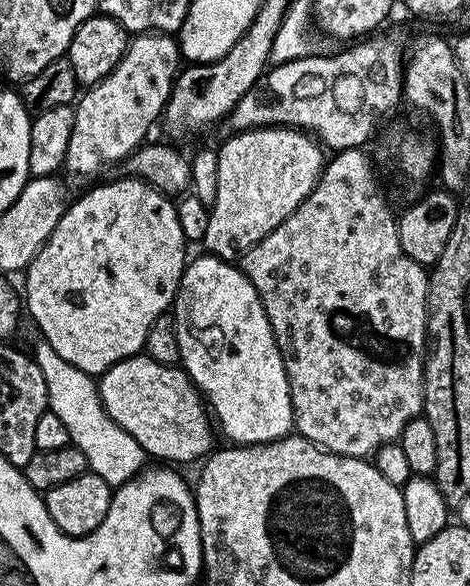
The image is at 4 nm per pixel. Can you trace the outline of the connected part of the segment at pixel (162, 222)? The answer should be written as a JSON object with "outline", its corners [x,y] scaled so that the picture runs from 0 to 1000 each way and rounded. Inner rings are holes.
{"outline":[[[285,302],[270,305],[245,305],[238,312],[219,312],[196,326],[185,326],[168,341],[153,345],[143,360],[121,377],[121,391],[96,411],[96,418],[70,439],[70,445],[57,456],[53,474],[57,474],[57,507],[53,500],[53,531],[66,536],[70,549],[83,556],[89,584],[104,587],[121,602],[121,609],[138,609],[147,623],[172,630],[185,640],[209,643],[240,623],[249,623],[262,613],[272,613],[298,604],[311,594],[317,561],[334,541],[357,536],[360,526],[372,515],[372,502],[381,497],[381,481],[389,471],[389,459],[400,447],[402,433],[398,423],[402,413],[389,401],[385,377],[379,374],[374,348],[345,326],[321,319],[304,307]]]}

